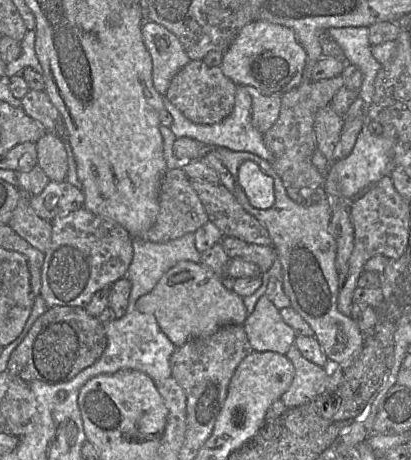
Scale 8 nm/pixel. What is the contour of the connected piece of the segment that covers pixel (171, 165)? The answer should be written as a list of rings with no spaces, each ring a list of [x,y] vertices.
[[[237,85],[234,108],[231,114],[219,123],[202,125],[187,119],[175,105],[164,97],[164,106],[172,116],[172,123],[169,128],[162,124],[159,127],[163,138],[163,152],[167,169],[177,169],[183,165],[184,161],[178,159],[173,152],[175,140],[182,137],[192,138],[210,146],[224,147],[232,151],[250,152],[270,163],[273,159],[273,154],[267,149],[264,143],[264,135],[251,122],[251,105],[251,96],[246,91],[244,85]]]

